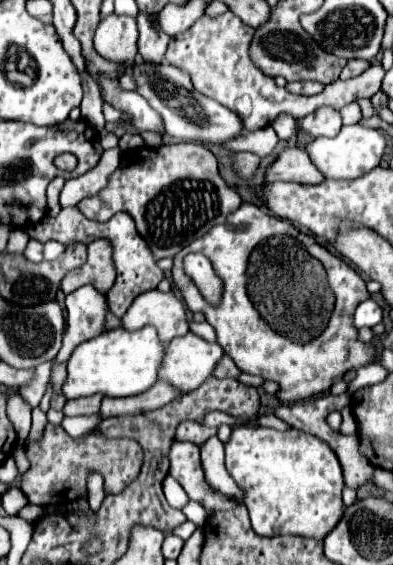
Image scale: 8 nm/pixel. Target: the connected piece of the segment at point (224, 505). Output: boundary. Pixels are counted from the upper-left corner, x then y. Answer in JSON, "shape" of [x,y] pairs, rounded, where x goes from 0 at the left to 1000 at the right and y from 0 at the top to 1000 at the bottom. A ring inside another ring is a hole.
{"shape":[[[440,782],[430,793],[435,818],[430,839],[466,860],[466,867],[486,885],[511,888],[522,899],[537,899],[542,906],[598,903],[603,899],[598,881],[542,871],[522,853],[501,796],[506,793],[491,782]]]}

